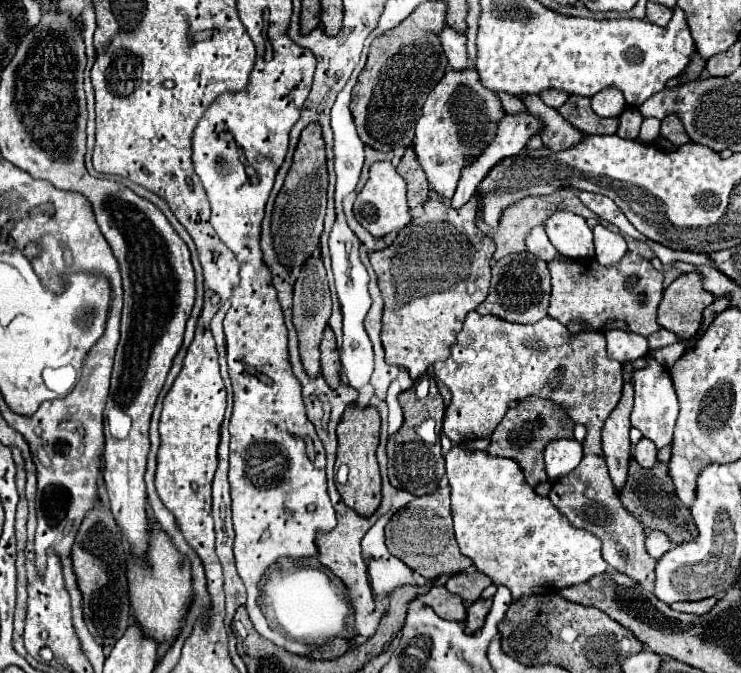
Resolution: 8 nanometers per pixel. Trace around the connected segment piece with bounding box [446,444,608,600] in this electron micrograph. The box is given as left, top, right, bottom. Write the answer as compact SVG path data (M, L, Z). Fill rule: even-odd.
M454 444L446 454L446 476L452 488L452 518L460 552L468 556L478 570L490 576L496 586L508 586L514 600L532 594L556 594L562 588L582 584L608 568L600 554L602 542L586 530L570 526L568 518L564 518L548 498L536 494L534 488L528 486L514 460L490 456L484 450L466 450L462 444Z

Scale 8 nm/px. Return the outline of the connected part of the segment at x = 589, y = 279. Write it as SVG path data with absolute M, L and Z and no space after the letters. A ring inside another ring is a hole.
M628 252L620 264L612 268L600 266L596 260L554 260L548 264L552 274L552 296L548 314L568 326L574 320L580 320L584 330L606 332L620 328L626 332L642 334L648 338L652 332L660 330L656 322L656 308L664 294L664 278L646 258ZM636 276L638 280L628 288L628 278Z

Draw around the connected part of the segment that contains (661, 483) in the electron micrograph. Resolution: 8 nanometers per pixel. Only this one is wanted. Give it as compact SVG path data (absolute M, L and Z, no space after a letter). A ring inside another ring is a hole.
M632 458L630 472L628 472L628 484L620 490L620 500L622 500L622 506L630 514L634 514L646 530L662 530L662 532L670 534L670 540L674 546L688 542L688 540L696 538L696 534L698 534L690 510L678 500L678 496L674 492L674 486L672 486L672 480L668 474L668 464L656 462L650 470L642 470L638 466L638 462L634 462L634 458ZM636 472L644 472L644 474L640 474L636 478Z

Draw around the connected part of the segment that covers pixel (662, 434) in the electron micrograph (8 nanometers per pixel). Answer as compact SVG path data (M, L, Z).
M648 354L646 366L640 370L634 370L634 410L632 410L632 426L642 432L642 436L650 438L656 448L664 448L672 442L672 430L678 416L678 398L674 392L674 384L670 380L670 374L664 366L658 366L658 362Z

